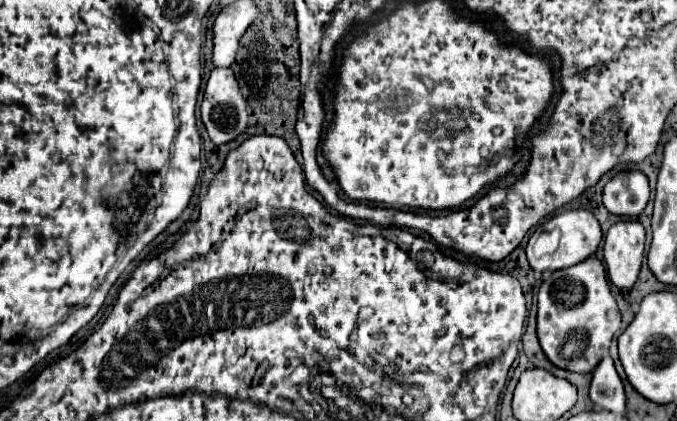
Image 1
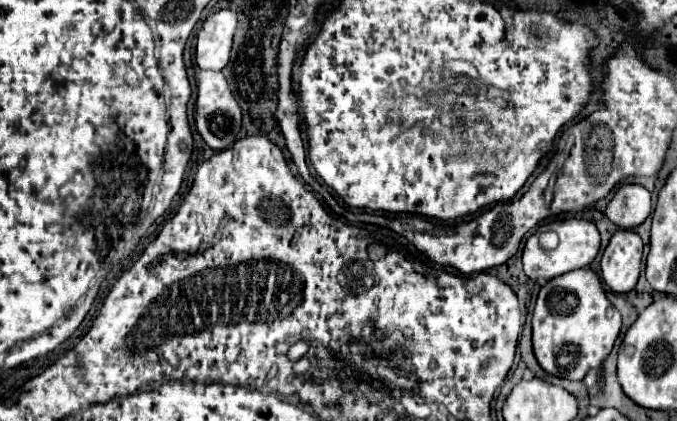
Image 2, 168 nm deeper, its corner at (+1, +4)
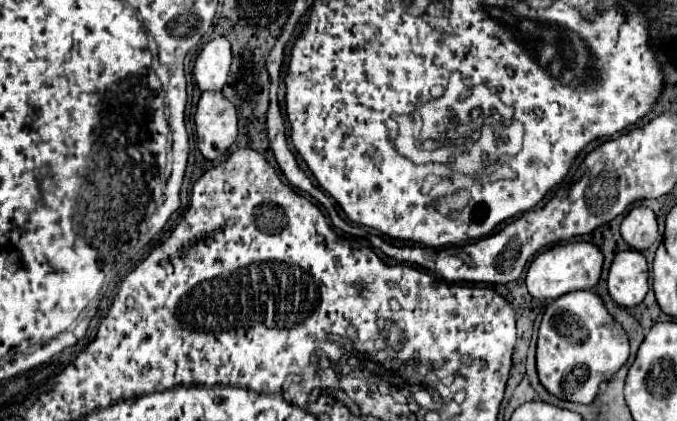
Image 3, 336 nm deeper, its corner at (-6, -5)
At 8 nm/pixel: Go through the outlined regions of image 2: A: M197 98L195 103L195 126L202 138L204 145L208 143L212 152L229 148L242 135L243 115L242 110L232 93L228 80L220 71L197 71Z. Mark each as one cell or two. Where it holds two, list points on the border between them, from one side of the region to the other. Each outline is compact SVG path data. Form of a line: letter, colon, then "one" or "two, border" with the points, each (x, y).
A: one

